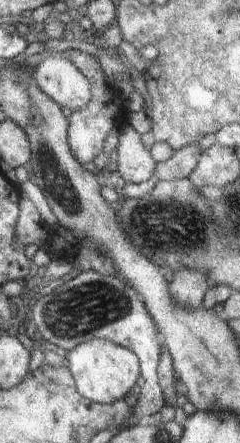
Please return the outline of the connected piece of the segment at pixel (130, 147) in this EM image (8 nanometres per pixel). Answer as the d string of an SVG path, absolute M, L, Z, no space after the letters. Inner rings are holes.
M126 125L118 139L118 171L126 183L139 184L154 175L156 161L141 140L141 134Z

